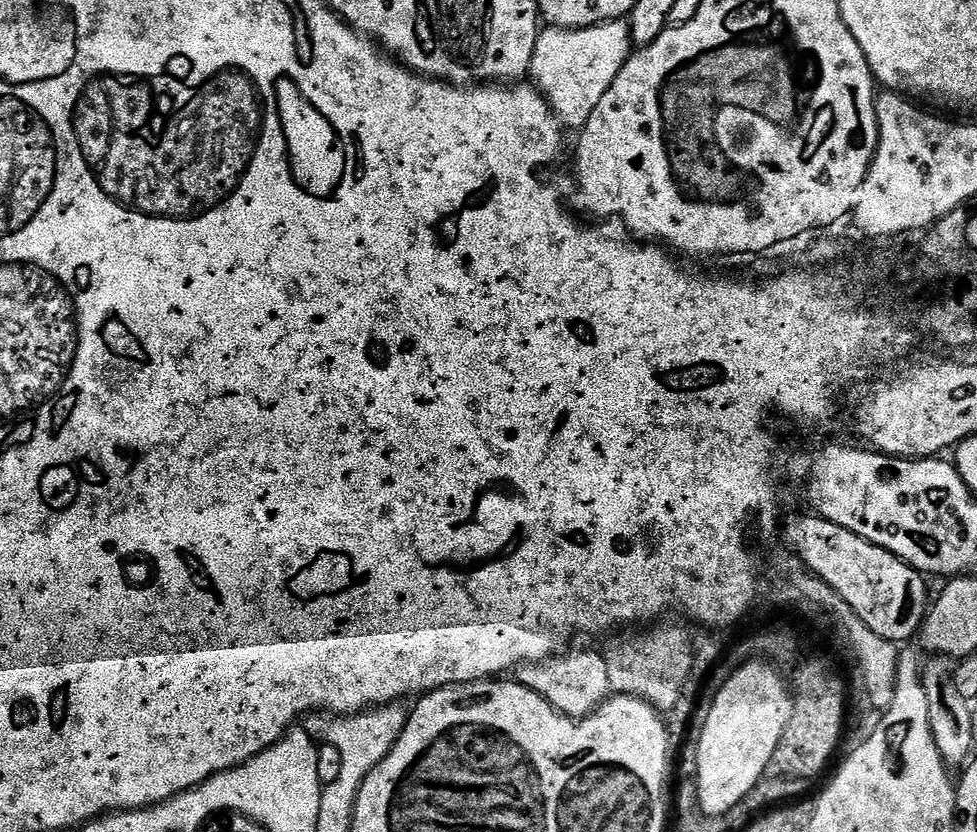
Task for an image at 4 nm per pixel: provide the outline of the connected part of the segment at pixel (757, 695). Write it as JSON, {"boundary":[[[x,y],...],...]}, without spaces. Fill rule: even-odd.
{"boundary":[[[760,658],[744,664],[722,686],[719,694],[712,697],[710,714],[706,722],[699,725],[700,736],[696,740],[696,793],[700,808],[707,816],[726,814],[726,810],[738,806],[738,802],[742,802],[742,798],[746,798],[746,794],[750,794],[750,790],[754,790],[754,786],[758,786],[758,782],[771,769],[772,755],[774,750],[778,750],[778,742],[788,725],[793,701],[789,685],[785,679],[783,682],[772,673],[771,667],[771,663]]]}

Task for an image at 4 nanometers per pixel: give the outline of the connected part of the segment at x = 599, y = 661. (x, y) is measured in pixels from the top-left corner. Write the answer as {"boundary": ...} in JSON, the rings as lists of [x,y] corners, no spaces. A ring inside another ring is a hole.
{"boundary":[[[576,648],[565,650],[548,660],[539,660],[536,664],[525,664],[514,672],[517,684],[534,690],[554,710],[572,720],[580,720],[583,716],[591,716],[610,695],[610,678],[606,678],[606,662],[604,652],[595,652],[592,648]]]}

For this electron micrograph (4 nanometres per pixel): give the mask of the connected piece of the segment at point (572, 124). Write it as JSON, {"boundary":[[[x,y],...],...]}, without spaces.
{"boundary":[[[627,19],[611,20],[585,28],[545,27],[536,38],[530,80],[539,88],[548,107],[565,129],[579,130],[594,114],[594,106],[602,102],[602,94],[610,90],[614,78],[634,51]]]}

